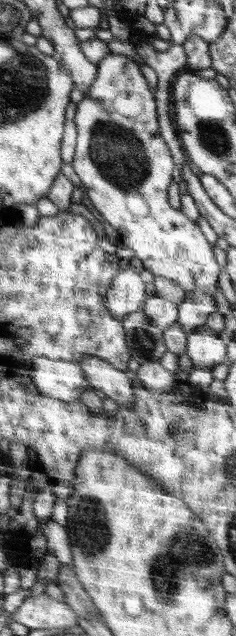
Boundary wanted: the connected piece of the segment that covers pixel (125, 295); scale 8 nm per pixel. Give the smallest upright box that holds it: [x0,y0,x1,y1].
[106,268,145,320]

